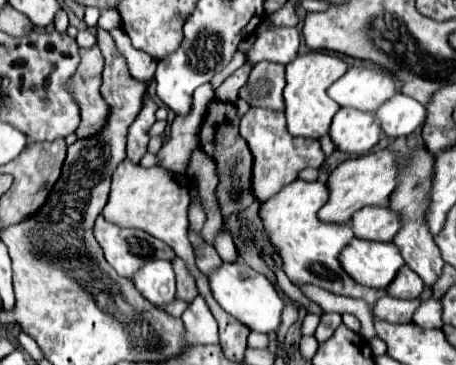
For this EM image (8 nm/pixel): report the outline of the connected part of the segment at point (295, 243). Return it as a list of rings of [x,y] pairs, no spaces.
[[[297,179],[295,183],[283,187],[275,197],[263,203],[261,217],[267,227],[267,233],[271,237],[271,243],[279,249],[283,257],[283,271],[287,273],[289,281],[297,287],[301,285],[317,285],[321,289],[327,289],[335,295],[363,299],[373,309],[379,297],[387,295],[387,289],[371,289],[363,287],[361,283],[355,283],[347,273],[343,273],[343,267],[339,263],[339,255],[347,243],[355,239],[351,225],[347,223],[325,223],[317,217],[317,211],[327,203],[329,189],[325,183],[309,183],[303,179]]]

